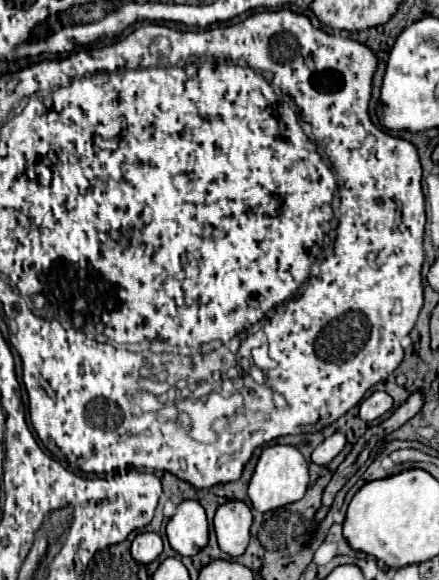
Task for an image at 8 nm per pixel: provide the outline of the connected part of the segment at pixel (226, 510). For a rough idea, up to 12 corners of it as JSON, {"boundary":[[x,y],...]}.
{"boundary":[[244,502],[220,506],[214,528],[222,552],[244,554],[252,512]]}

